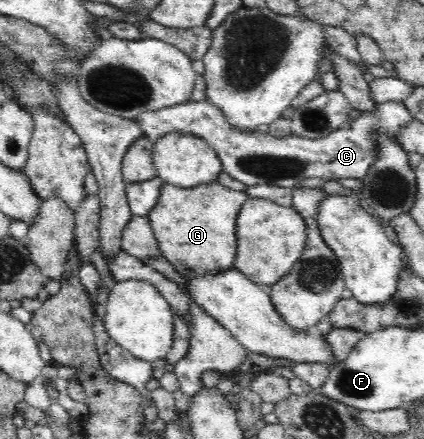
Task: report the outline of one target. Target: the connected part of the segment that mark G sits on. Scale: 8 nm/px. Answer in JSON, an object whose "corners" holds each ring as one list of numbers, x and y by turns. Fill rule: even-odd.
{"corners":[[218,181,188,188,163,182,158,200,147,214,161,255,187,278,233,267,237,251,236,219,248,197,244,189,234,190]]}

